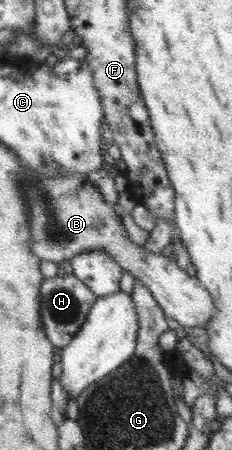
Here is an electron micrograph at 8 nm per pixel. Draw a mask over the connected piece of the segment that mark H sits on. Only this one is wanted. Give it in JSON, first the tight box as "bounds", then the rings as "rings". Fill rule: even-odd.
{"bounds":[39,274,98,348],"rings":[[[73,274],[65,277],[45,278],[40,285],[39,314],[42,328],[49,341],[56,347],[64,348],[85,323],[93,303],[98,297]]]}

